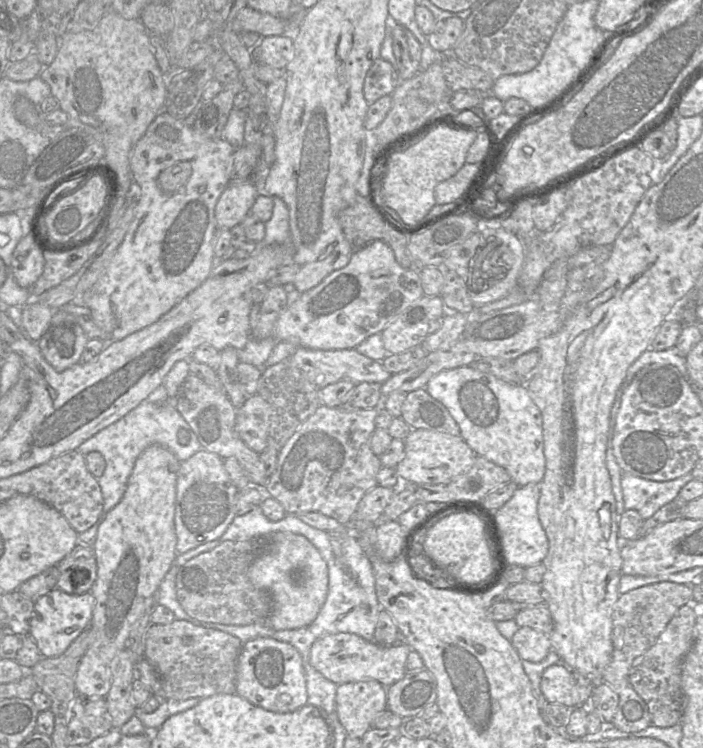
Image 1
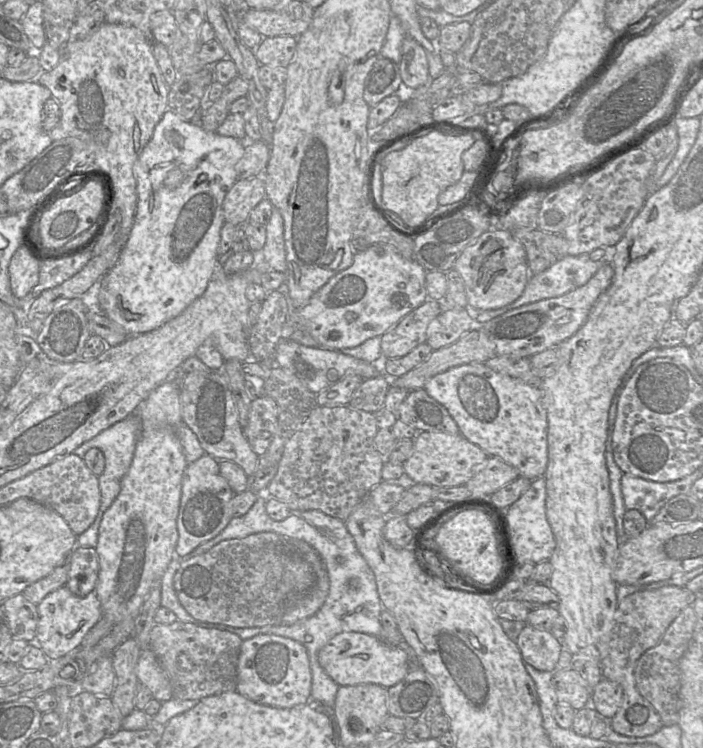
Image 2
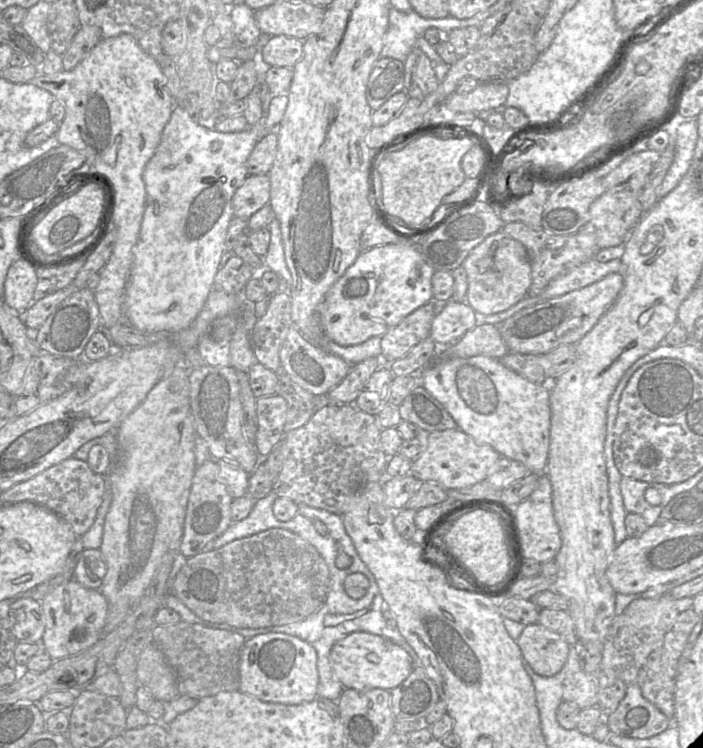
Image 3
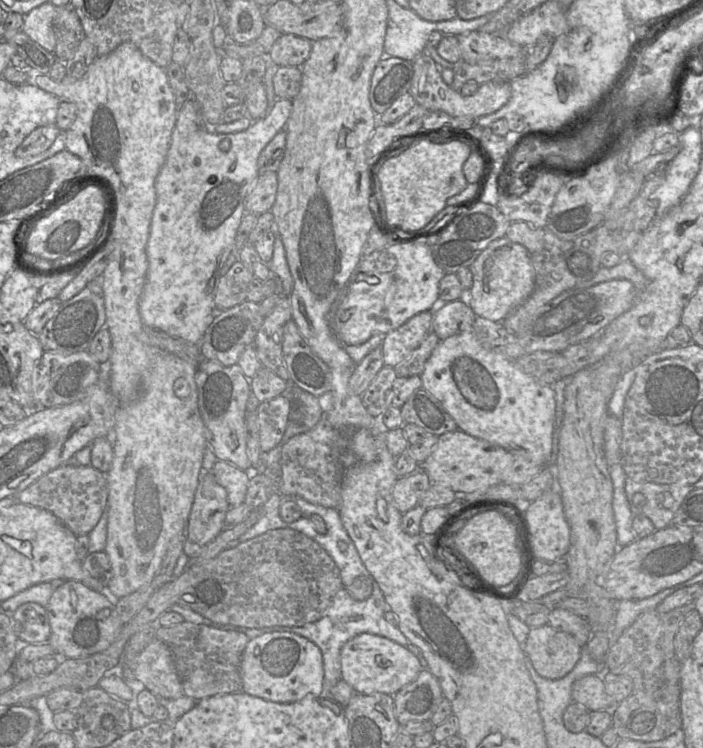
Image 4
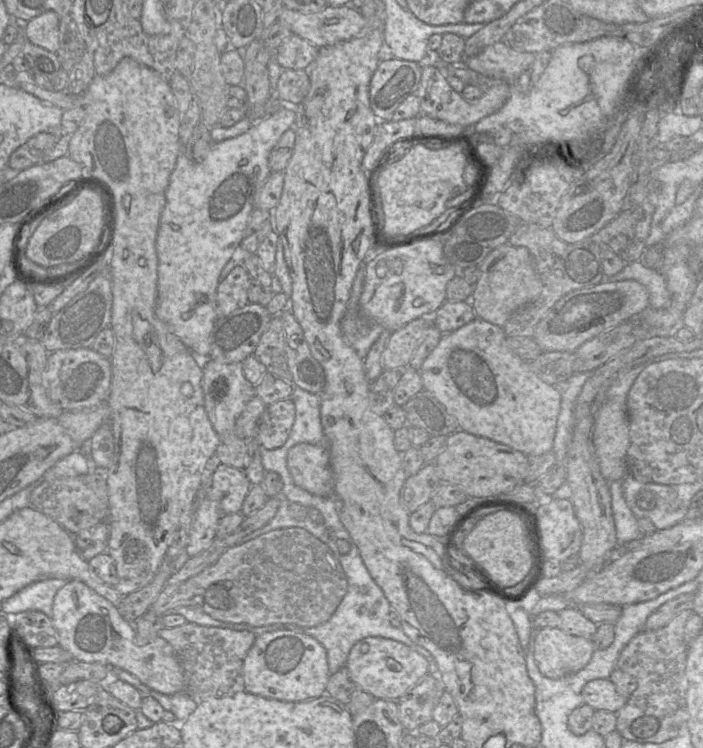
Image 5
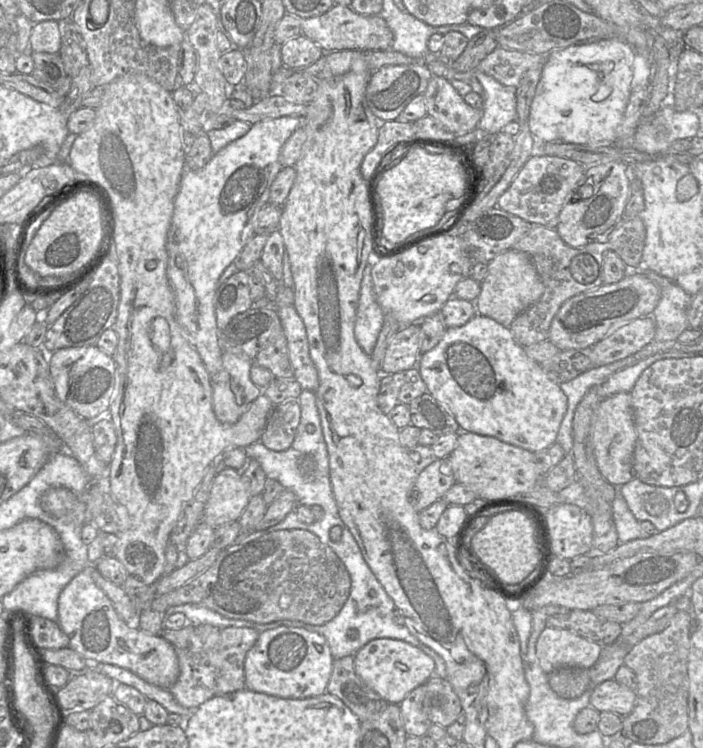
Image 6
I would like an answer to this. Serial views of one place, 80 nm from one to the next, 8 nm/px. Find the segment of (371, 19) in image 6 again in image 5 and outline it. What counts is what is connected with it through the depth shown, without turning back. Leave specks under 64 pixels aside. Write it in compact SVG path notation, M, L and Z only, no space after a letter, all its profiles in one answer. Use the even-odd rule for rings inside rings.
M349 5L330 6L317 13L304 14L283 6L278 21L317 48L359 37L366 20Z

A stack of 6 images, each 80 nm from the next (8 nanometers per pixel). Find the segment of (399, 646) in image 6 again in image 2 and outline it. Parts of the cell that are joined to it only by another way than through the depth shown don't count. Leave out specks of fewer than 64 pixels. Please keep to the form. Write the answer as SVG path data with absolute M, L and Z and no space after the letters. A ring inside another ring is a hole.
M343 632L334 636L320 649L318 662L339 686L377 684L390 688L409 672L409 655L405 650L361 632Z

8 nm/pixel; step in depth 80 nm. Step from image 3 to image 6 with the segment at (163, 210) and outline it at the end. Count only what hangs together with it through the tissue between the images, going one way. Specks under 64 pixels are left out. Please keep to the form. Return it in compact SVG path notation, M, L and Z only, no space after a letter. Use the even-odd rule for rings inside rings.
M283 116L267 119L251 126L247 134L214 153L201 169L184 169L174 211L166 239L167 277L175 298L175 318L190 345L200 355L209 375L222 366L222 351L218 344L218 328L214 297L218 279L223 271L238 259L245 244L255 235L255 222L259 212L269 204L270 187L281 171L280 150L294 131L302 127L302 119Z

